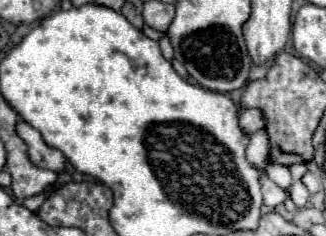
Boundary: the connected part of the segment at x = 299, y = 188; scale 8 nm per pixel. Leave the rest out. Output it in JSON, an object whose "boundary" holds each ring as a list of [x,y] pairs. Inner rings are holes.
{"boundary":[[[297,164],[297,166],[291,166],[291,174],[293,174],[293,184],[291,184],[291,198],[293,198],[293,202],[295,202],[295,206],[305,206],[307,204],[307,200],[309,200],[309,192],[307,192],[307,188],[305,188],[305,184],[301,182],[301,178],[303,178],[303,168],[307,168],[305,164]]]}

